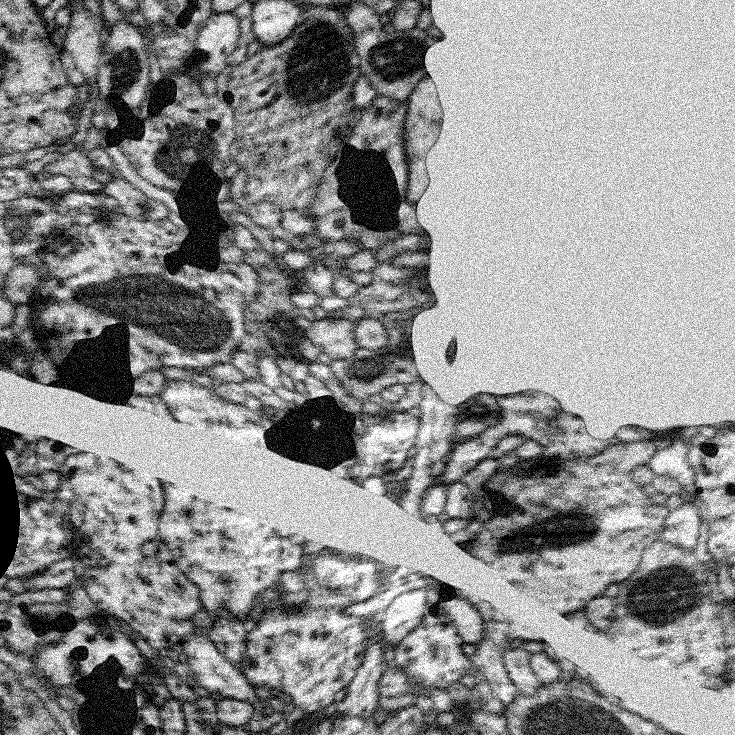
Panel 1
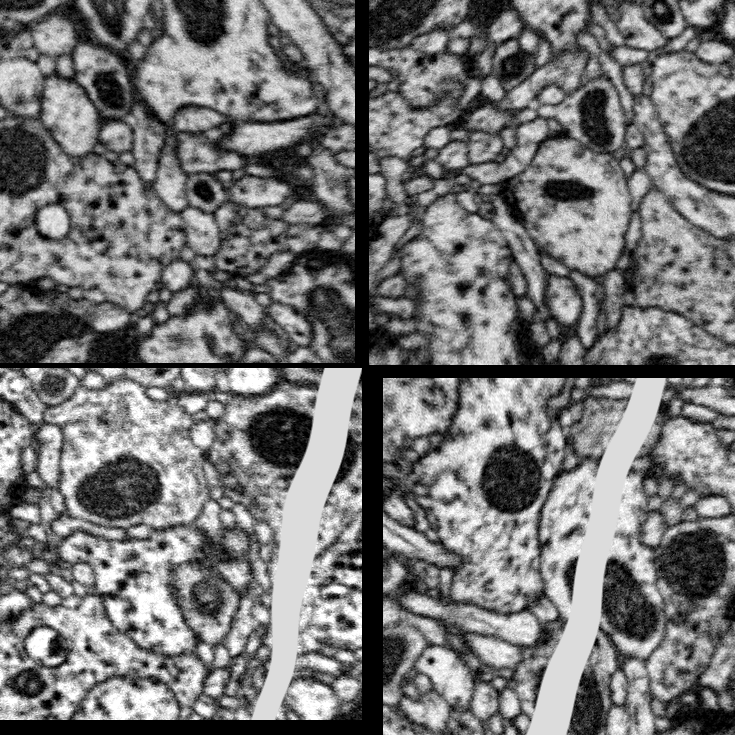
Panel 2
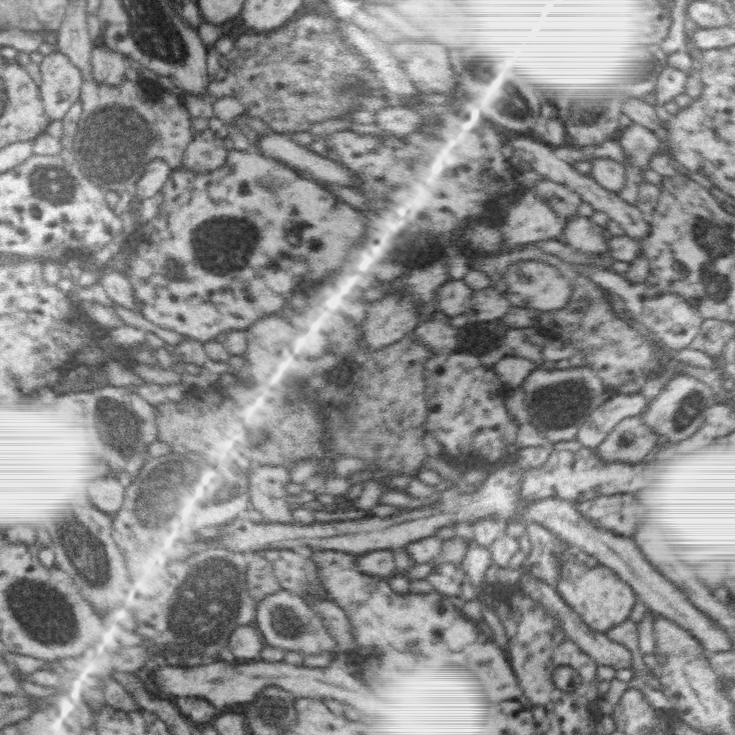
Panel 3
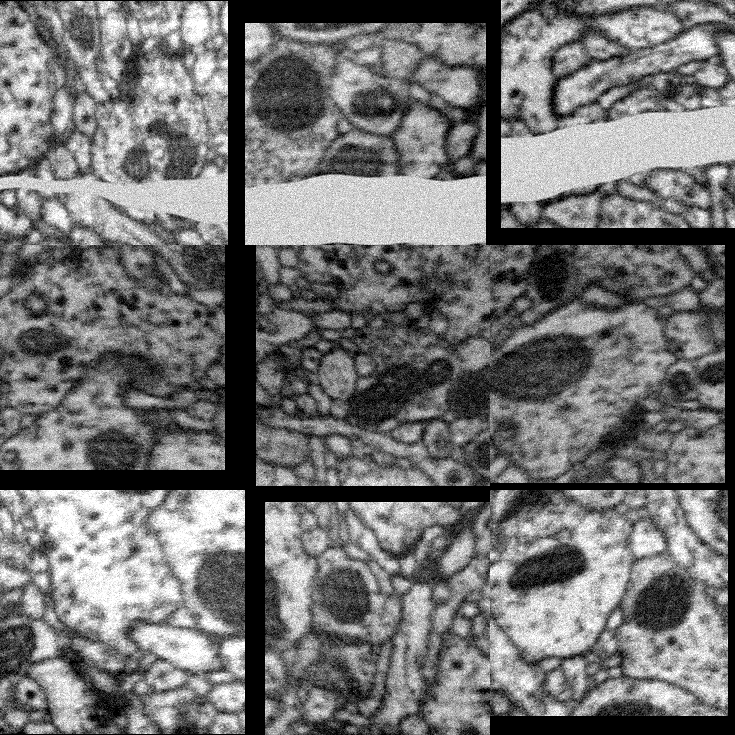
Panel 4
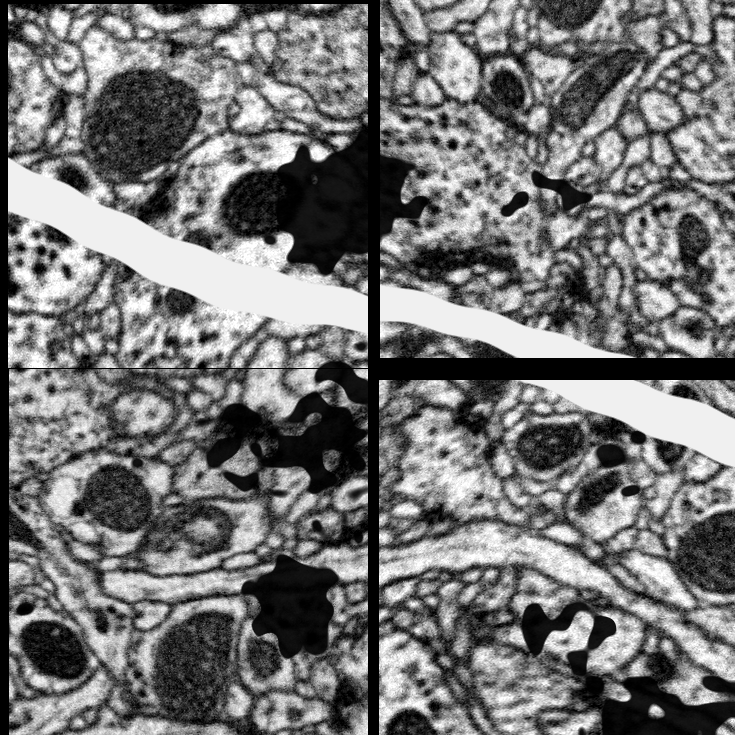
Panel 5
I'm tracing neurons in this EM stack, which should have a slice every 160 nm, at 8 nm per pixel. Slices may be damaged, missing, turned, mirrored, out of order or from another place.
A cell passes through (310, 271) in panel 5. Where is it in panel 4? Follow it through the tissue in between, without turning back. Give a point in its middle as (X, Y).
(199, 258)

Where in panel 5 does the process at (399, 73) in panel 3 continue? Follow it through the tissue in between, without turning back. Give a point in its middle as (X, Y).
(416, 29)

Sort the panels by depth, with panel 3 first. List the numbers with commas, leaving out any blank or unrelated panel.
3, 5, 2, 4, 1

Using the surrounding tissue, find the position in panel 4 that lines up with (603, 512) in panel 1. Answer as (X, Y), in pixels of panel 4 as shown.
(580, 531)

